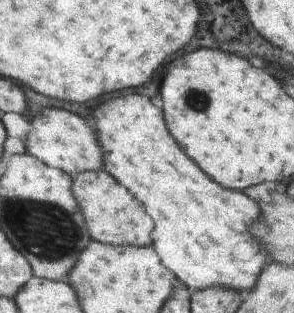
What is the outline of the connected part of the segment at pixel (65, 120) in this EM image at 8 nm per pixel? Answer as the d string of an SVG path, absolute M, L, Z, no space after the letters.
M49 107L29 119L31 131L25 139L25 151L37 156L52 168L67 172L72 178L83 171L97 171L103 168L103 150L99 147L97 133L87 121L65 109Z

